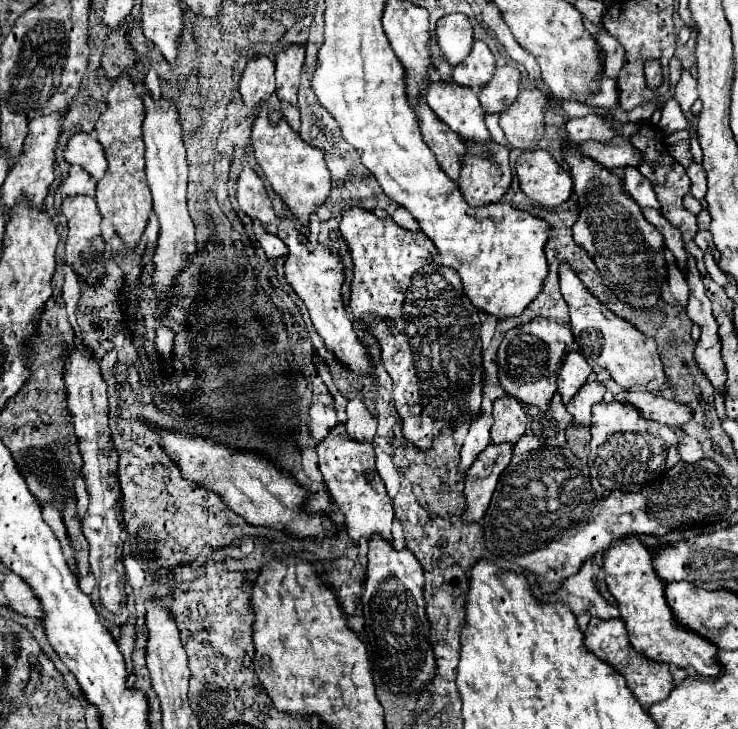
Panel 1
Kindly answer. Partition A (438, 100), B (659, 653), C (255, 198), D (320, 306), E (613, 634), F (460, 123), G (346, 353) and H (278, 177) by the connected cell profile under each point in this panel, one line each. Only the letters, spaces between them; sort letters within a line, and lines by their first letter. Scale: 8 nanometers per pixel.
A F
B
C
D G
E
H

